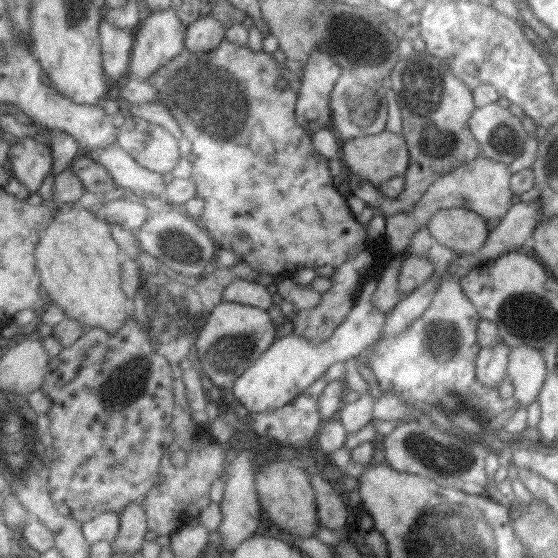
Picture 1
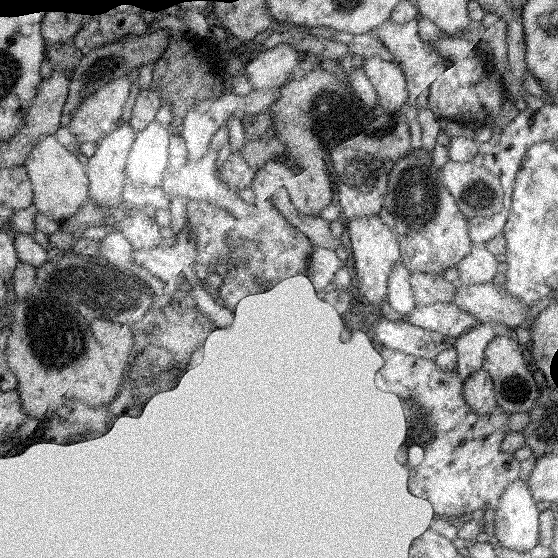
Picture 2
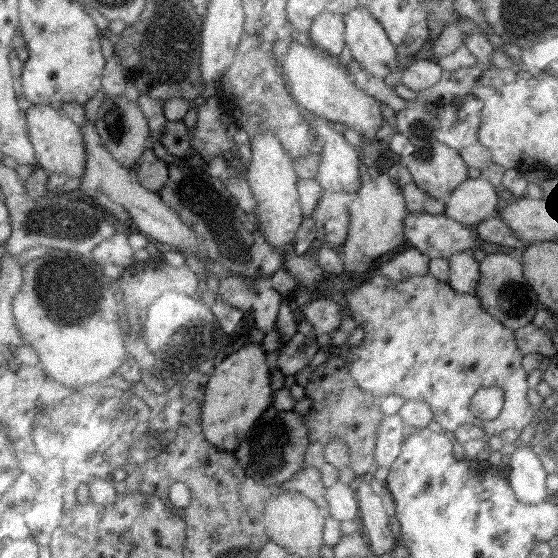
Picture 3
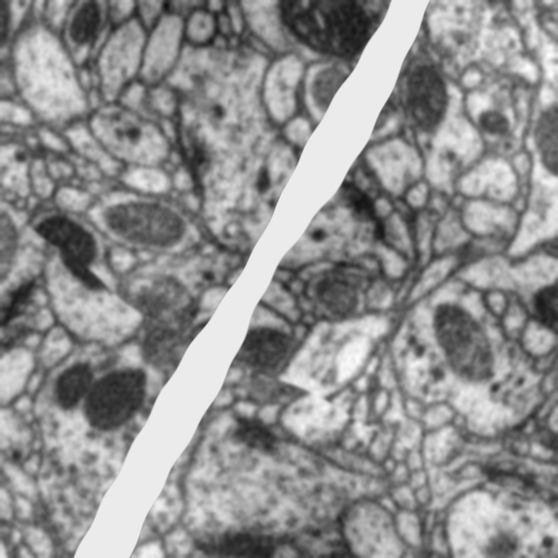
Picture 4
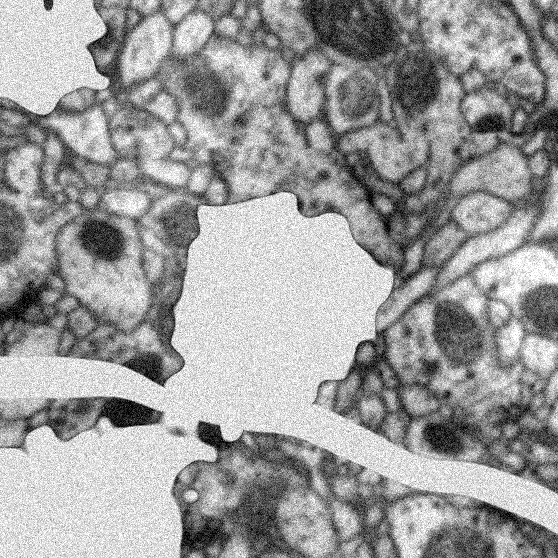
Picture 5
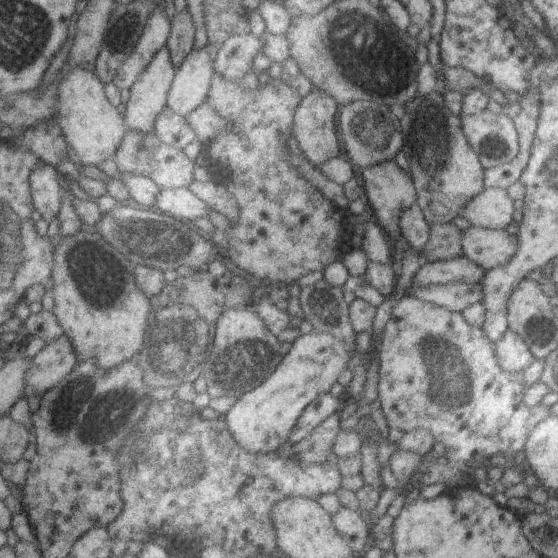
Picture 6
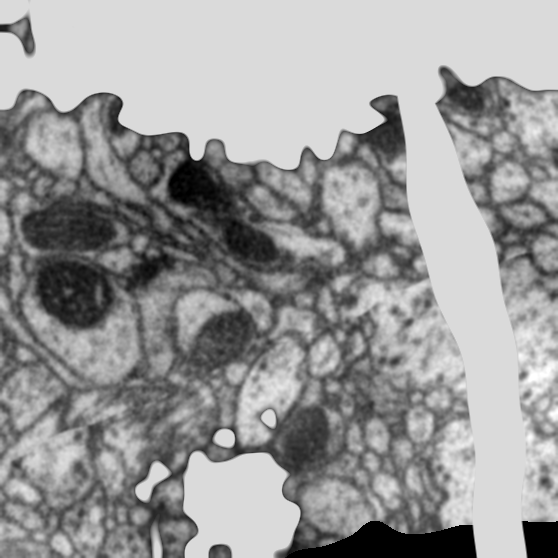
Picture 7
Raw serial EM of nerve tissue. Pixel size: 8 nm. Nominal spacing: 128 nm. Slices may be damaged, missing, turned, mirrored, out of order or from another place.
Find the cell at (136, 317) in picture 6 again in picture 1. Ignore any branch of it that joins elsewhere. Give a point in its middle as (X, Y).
(77, 257)

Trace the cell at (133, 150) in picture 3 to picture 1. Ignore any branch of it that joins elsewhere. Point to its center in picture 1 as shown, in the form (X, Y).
(205, 36)

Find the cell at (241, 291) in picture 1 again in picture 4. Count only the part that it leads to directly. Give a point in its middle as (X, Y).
(272, 293)

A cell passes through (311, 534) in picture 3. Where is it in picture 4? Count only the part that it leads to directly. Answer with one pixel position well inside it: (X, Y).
(371, 534)

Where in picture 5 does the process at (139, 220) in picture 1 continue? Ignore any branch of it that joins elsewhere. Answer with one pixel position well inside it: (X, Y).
(130, 203)

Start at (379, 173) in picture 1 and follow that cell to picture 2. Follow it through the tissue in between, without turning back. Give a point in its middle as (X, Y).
(375, 249)

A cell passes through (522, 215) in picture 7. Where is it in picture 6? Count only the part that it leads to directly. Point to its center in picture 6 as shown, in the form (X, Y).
(462, 269)

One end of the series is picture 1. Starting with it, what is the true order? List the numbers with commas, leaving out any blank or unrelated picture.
1, 5, 4, 6, 2, 7, 3

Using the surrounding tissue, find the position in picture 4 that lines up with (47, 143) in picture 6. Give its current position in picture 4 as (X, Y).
(18, 130)

